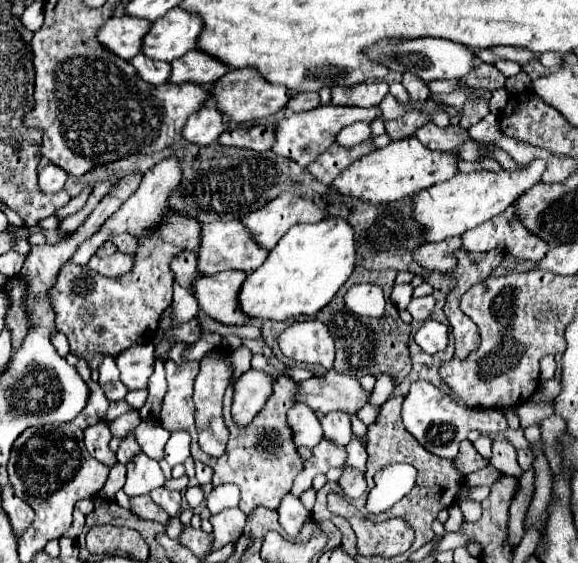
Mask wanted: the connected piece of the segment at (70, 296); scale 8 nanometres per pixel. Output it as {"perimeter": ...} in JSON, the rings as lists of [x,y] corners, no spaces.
{"perimeter":[[[166,209],[160,219],[160,225],[154,227],[154,231],[150,235],[138,237],[136,263],[126,275],[104,277],[104,275],[92,273],[90,269],[78,267],[68,261],[60,269],[56,285],[52,289],[52,307],[56,311],[56,329],[68,337],[70,353],[74,353],[76,357],[86,357],[90,367],[98,367],[98,363],[100,363],[98,355],[102,355],[102,353],[110,353],[116,357],[124,349],[130,349],[130,347],[142,345],[142,343],[150,343],[158,331],[162,313],[172,303],[174,273],[170,269],[170,263],[184,251],[192,251],[194,255],[198,255],[198,243],[202,239],[200,235],[202,235],[202,223],[198,219],[188,217],[188,215],[176,215],[176,211]]]}

